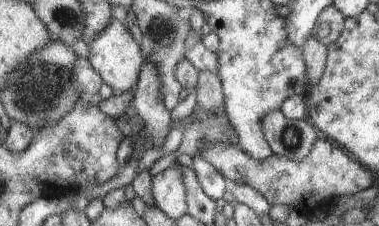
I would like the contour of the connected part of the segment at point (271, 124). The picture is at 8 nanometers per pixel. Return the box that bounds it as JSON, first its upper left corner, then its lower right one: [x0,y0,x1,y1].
[261,109,319,161]

